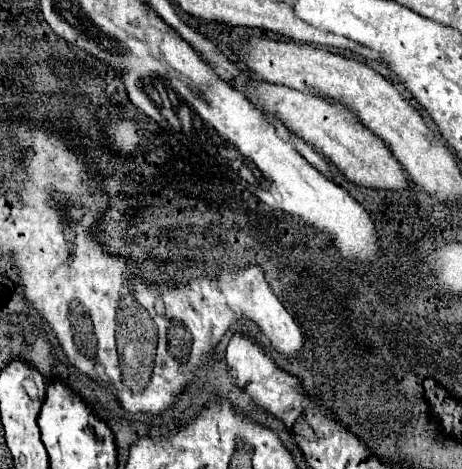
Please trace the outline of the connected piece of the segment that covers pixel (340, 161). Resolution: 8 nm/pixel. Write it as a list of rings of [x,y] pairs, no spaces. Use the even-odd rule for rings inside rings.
[[[236,76],[228,82],[238,92],[242,92],[266,116],[268,122],[272,120],[272,124],[282,124],[288,132],[310,144],[320,156],[328,158],[348,182],[364,188],[378,186],[384,190],[404,190],[404,186],[412,182],[404,168],[396,162],[392,150],[388,150],[388,144],[382,138],[376,138],[376,134],[372,134],[372,130],[366,126],[360,126],[360,122],[356,122],[356,114],[352,114],[348,106],[340,106],[340,102],[320,98],[312,92],[300,92],[280,84],[256,82],[246,76]]]

